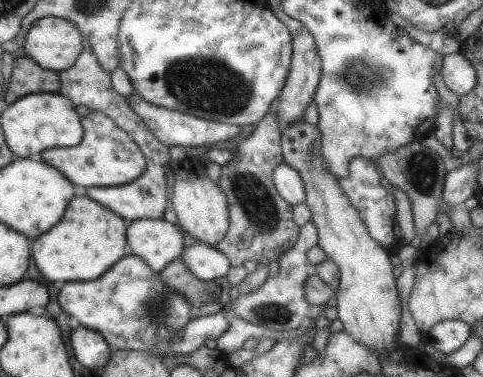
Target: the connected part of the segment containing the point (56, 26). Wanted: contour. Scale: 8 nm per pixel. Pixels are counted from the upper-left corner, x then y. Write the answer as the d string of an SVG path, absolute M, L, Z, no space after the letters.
M56 17L38 18L26 30L22 48L45 70L60 72L74 64L82 52L82 35L70 21Z

